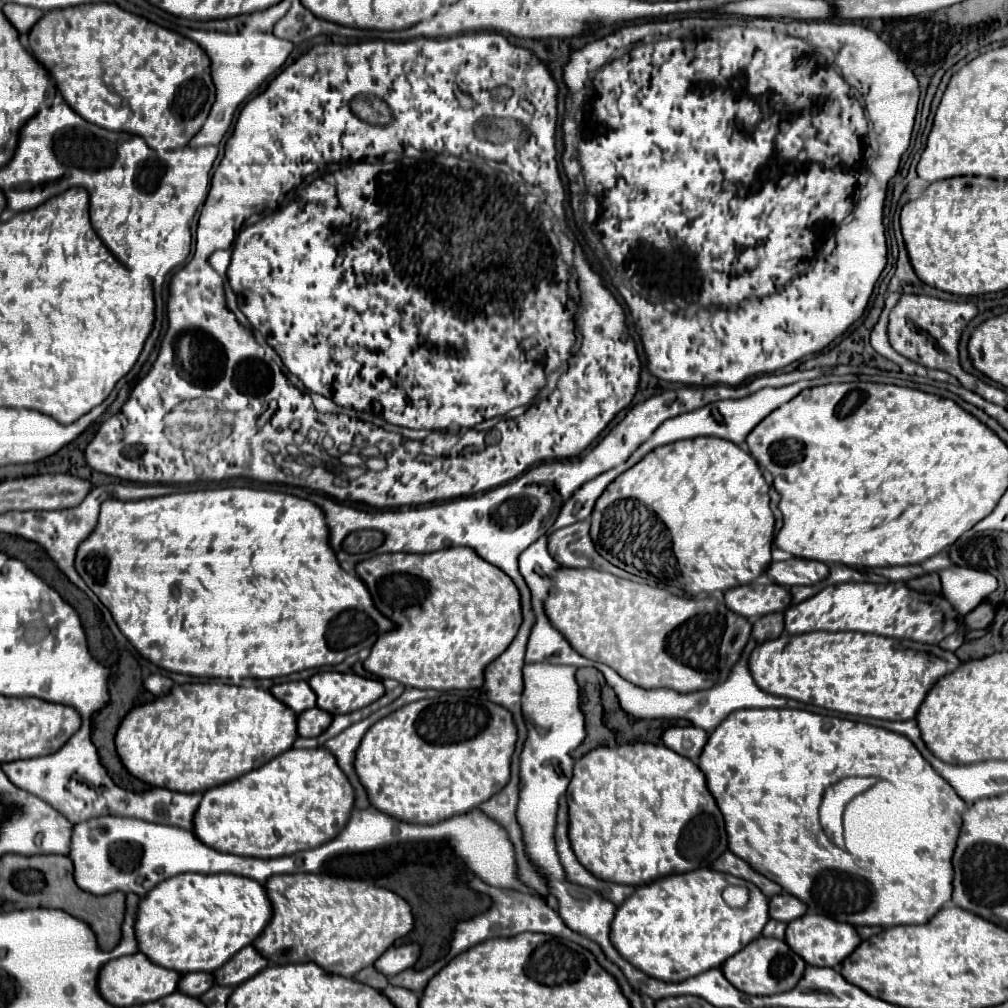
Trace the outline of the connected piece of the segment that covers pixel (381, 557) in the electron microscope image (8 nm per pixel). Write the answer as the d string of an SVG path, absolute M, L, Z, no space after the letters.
M445 548L433 554L377 554L359 562L355 572L367 584L375 608L395 622L393 630L377 638L363 662L363 668L381 680L393 678L421 690L481 688L485 666L511 644L521 626L519 590L513 580L469 548Z

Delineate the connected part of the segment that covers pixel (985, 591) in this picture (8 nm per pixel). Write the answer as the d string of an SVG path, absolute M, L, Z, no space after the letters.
M951 566L941 570L939 576L943 584L943 596L961 616L975 610L997 588L995 576L973 568Z

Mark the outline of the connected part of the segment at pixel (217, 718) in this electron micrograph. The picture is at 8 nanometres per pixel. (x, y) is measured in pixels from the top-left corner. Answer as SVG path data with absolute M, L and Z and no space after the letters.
M175 684L165 696L129 710L115 732L115 748L129 774L151 786L205 792L289 750L297 738L295 720L293 710L261 688Z

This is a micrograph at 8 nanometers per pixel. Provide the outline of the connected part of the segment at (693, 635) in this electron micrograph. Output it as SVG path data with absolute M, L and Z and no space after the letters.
M559 568L551 578L551 588L543 600L545 614L571 644L575 652L589 660L611 666L621 678L641 688L671 688L677 692L707 690L725 682L731 666L739 660L743 646L751 638L751 622L731 612L723 602L709 596L703 600L681 598L663 588L637 584L595 568Z

